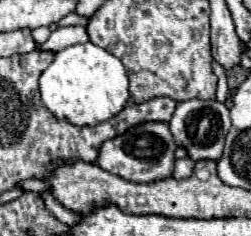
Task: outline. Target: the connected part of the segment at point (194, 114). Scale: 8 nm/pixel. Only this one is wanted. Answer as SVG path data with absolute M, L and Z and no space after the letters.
M189 100L181 102L169 122L171 134L177 142L177 146L183 146L189 154L191 160L213 160L217 162L223 154L223 144L225 144L225 134L231 128L231 118L229 118L229 108L223 102L217 100Z

